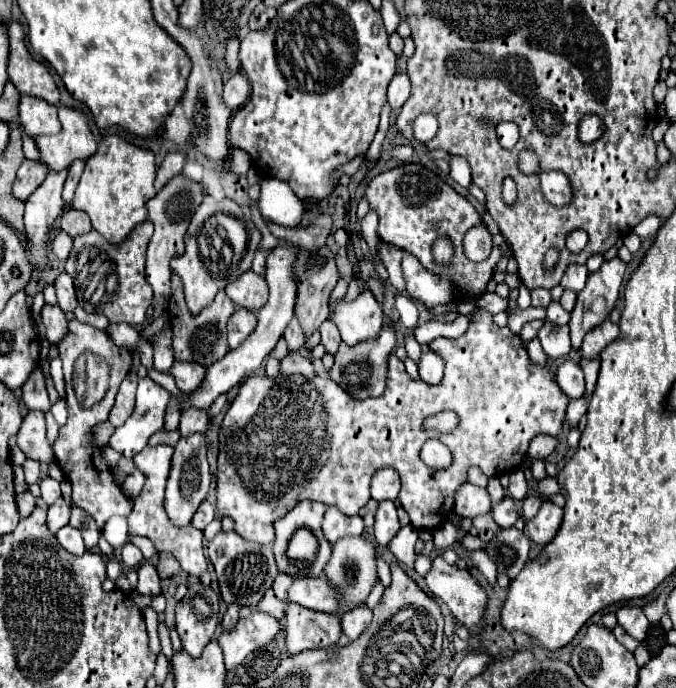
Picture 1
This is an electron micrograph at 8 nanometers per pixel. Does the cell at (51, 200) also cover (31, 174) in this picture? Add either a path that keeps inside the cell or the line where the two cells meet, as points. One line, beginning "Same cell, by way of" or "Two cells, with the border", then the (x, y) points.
Two cells, with the border (26, 201), (29, 195), (43, 183), (50, 170)

